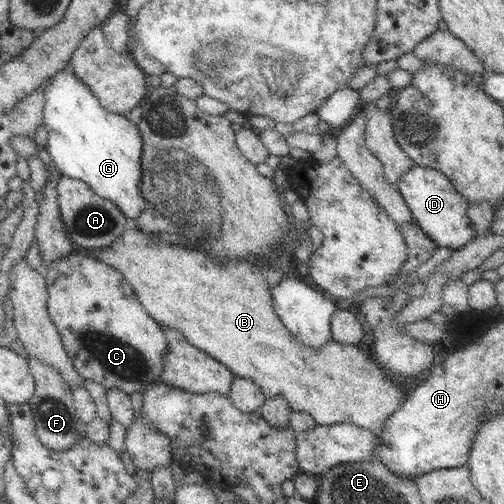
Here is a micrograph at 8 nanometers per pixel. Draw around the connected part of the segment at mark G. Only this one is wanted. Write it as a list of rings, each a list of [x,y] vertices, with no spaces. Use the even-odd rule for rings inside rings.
[[[73,69],[61,70],[52,76],[44,90],[43,124],[49,133],[47,152],[58,172],[64,176],[82,180],[98,196],[111,200],[125,214],[126,218],[136,223],[140,213],[150,205],[143,197],[140,184],[142,180],[141,158],[143,140],[140,129],[126,119],[124,115],[106,111],[90,90],[74,73]]]

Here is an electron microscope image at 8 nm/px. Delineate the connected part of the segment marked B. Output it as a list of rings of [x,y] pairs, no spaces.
[[[139,227],[130,229],[118,236],[112,245],[101,249],[96,258],[122,272],[146,312],[160,325],[182,332],[190,344],[213,356],[235,376],[252,379],[266,397],[284,397],[292,410],[310,414],[318,425],[352,423],[380,437],[385,422],[407,399],[404,383],[400,384],[400,381],[386,374],[376,360],[362,352],[358,345],[344,344],[334,339],[321,347],[309,347],[301,343],[279,319],[272,304],[271,287],[266,281],[264,269],[254,262],[214,262],[198,250],[178,248],[178,234],[174,234],[174,246],[170,246],[166,234],[168,232],[151,235],[142,232]]]

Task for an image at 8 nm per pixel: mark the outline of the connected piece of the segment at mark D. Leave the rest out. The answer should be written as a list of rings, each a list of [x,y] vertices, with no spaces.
[[[414,164],[406,174],[402,175],[397,188],[410,207],[415,224],[437,247],[456,251],[469,244],[476,236],[467,213],[470,201],[462,196],[452,181],[438,169]]]

